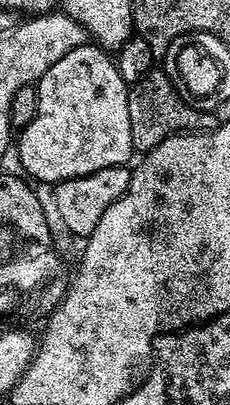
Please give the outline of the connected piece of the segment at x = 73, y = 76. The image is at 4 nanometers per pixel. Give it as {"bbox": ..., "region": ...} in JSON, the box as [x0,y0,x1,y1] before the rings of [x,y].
{"bbox":[19,42,134,186],"region":[[[85,42],[58,58],[58,62],[54,62],[54,66],[50,66],[50,70],[46,70],[44,77],[36,84],[38,114],[34,114],[34,122],[19,133],[23,175],[33,181],[41,180],[47,186],[55,186],[62,180],[94,174],[110,166],[127,165],[128,159],[134,156],[130,138],[129,87],[119,73],[117,61],[95,43]]]}

